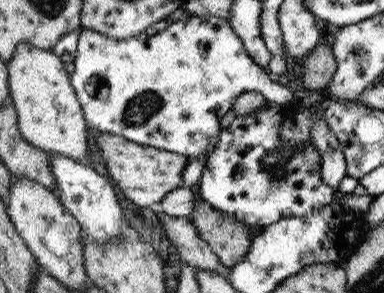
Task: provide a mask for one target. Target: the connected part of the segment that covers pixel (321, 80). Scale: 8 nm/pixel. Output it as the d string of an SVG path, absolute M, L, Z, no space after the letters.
M326 44L317 45L307 56L303 66L303 89L321 92L331 81L337 67L333 49Z

